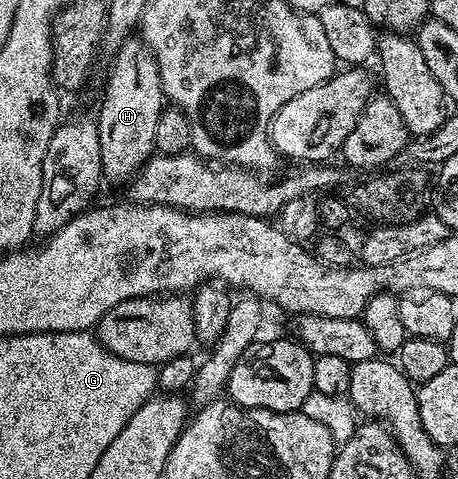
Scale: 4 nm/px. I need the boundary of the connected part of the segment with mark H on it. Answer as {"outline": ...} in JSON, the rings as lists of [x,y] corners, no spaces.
{"outline":[[[142,39],[127,40],[110,57],[111,69],[107,72],[103,101],[97,111],[99,141],[101,142],[102,179],[119,184],[131,177],[151,159],[155,152],[153,133],[157,118],[161,118],[165,97],[161,86],[161,74],[157,70],[155,55]]]}

